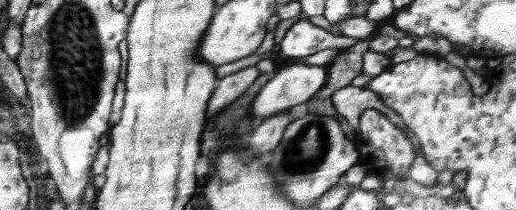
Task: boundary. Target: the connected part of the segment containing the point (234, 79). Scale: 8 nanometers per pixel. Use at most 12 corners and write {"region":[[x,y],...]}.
{"region":[[255,66],[220,78],[208,105],[215,116],[261,73]]}

